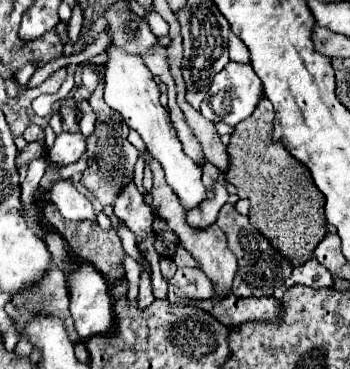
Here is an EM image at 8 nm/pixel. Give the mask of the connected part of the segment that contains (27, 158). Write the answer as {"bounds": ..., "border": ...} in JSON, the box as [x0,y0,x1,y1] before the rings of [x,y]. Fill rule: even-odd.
{"bounds":[16,143,44,169],"border":[[[28,143],[20,153],[18,153],[18,157],[16,157],[16,169],[20,169],[22,165],[28,165],[34,157],[40,157],[40,155],[44,155],[44,145],[40,145],[40,143]]]}

